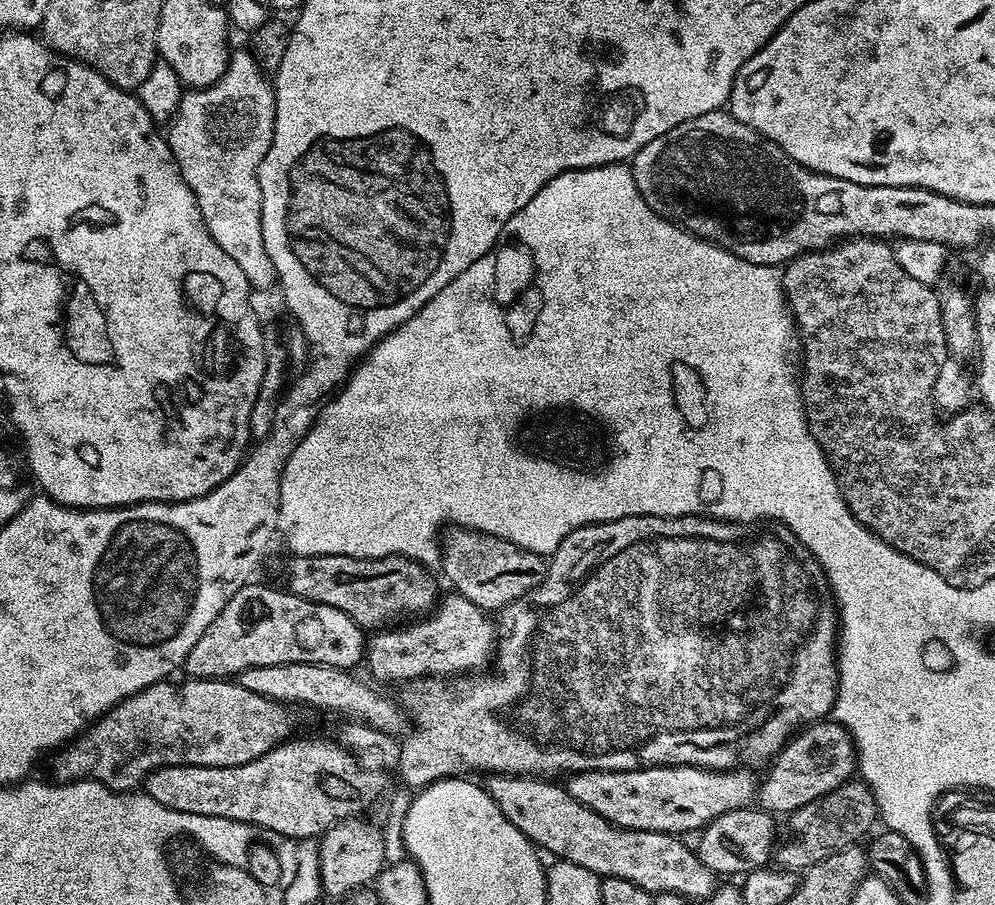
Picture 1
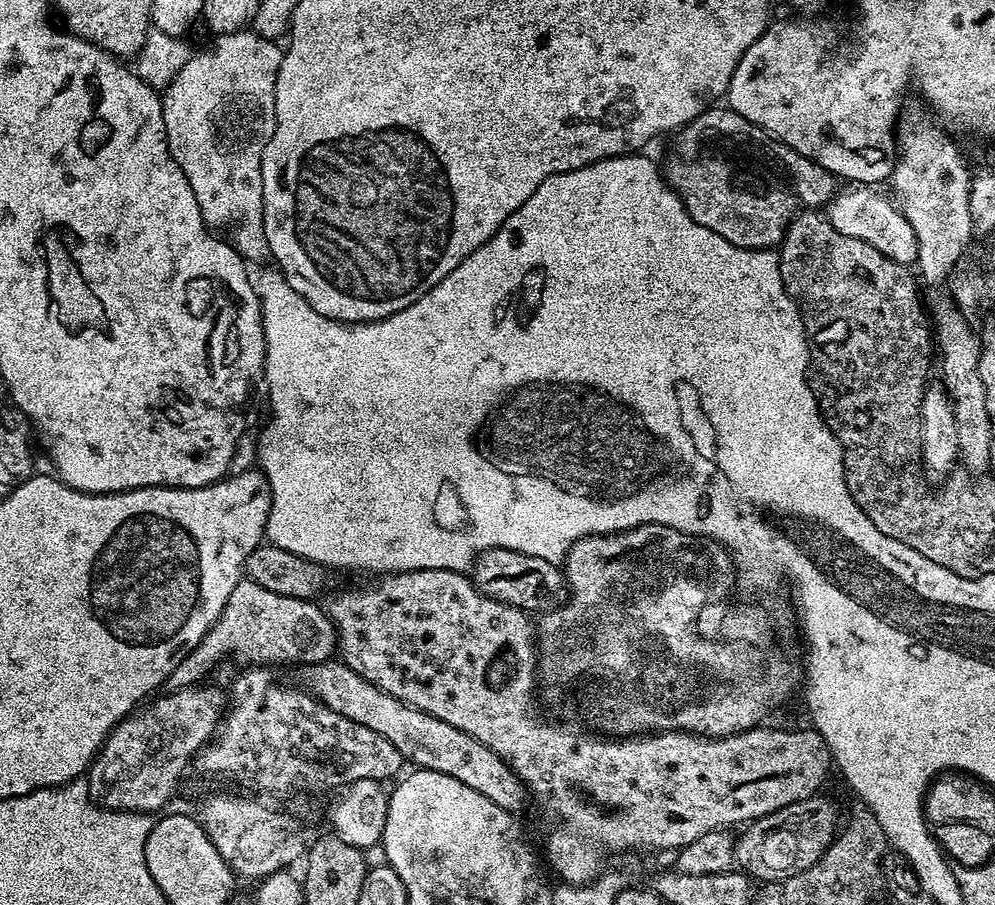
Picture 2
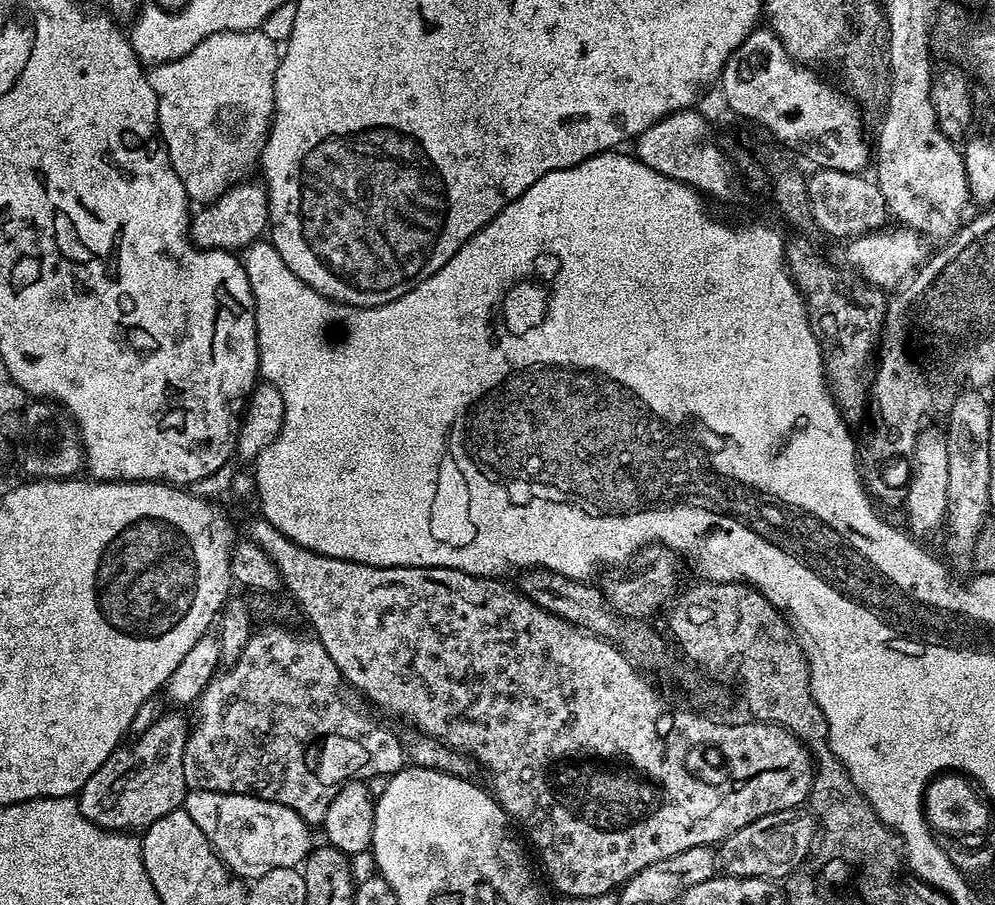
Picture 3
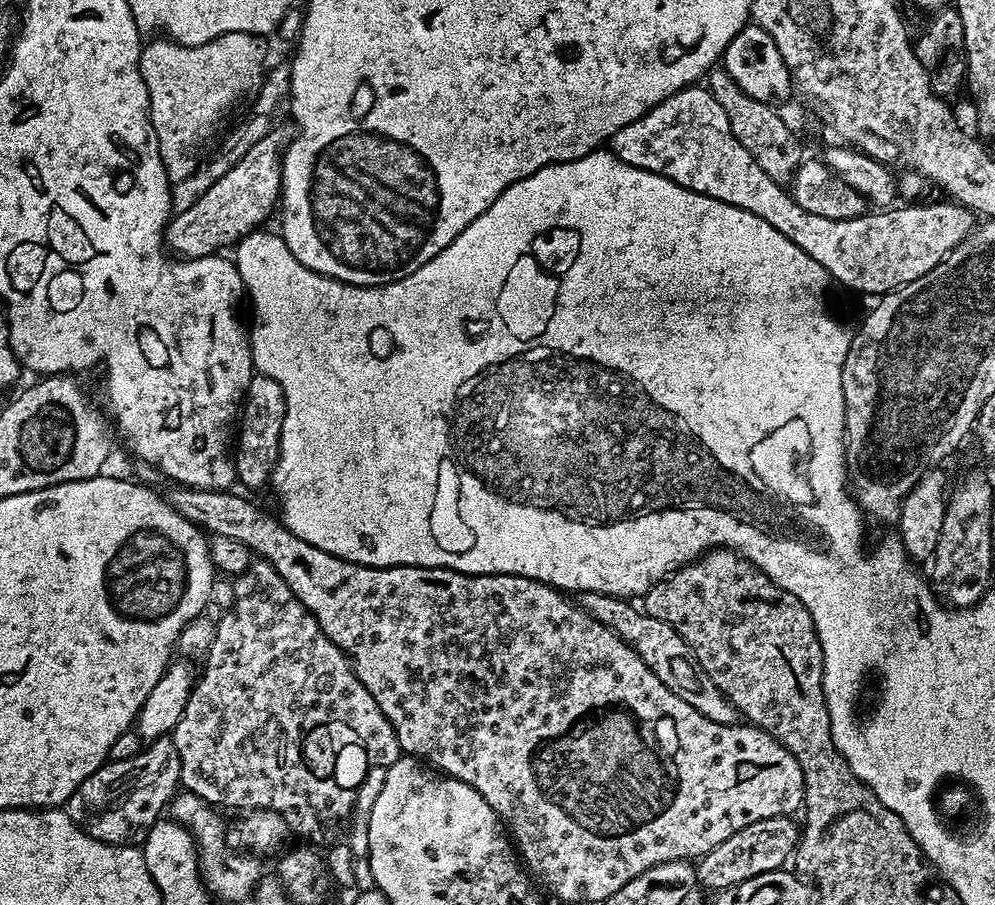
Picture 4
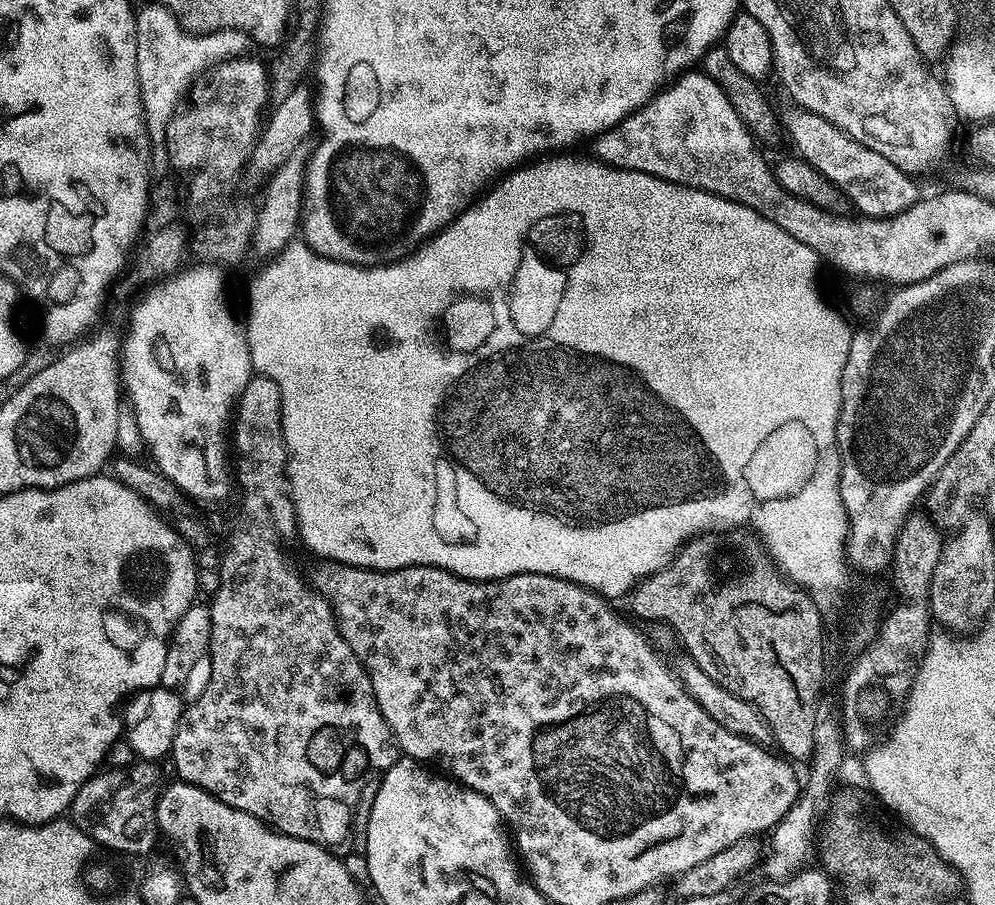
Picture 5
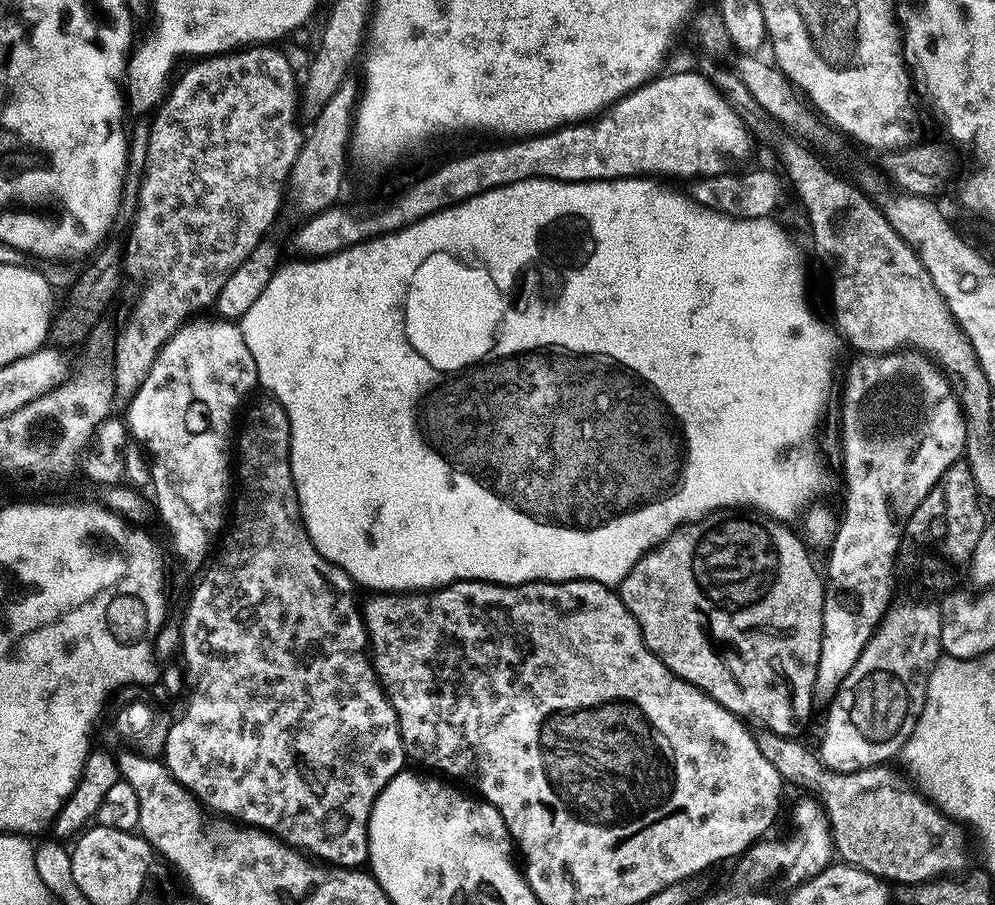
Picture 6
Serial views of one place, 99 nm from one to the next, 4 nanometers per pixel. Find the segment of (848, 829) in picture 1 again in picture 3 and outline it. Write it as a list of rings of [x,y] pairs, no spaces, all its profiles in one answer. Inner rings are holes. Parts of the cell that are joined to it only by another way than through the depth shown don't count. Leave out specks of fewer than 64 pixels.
[[[805,807],[776,811],[742,826],[718,845],[718,868],[725,876],[745,876],[779,880],[790,876],[801,867],[811,853],[818,836],[815,815]],[[810,850],[810,851],[809,851]]]

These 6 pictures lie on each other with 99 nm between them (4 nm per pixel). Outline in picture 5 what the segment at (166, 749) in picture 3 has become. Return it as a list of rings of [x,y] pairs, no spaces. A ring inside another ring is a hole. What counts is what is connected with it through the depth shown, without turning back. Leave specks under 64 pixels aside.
[[[135,762],[123,770],[100,770],[91,776],[72,800],[70,819],[97,845],[126,852],[130,856],[147,857],[153,851],[156,827],[156,779],[160,772],[152,762]]]

